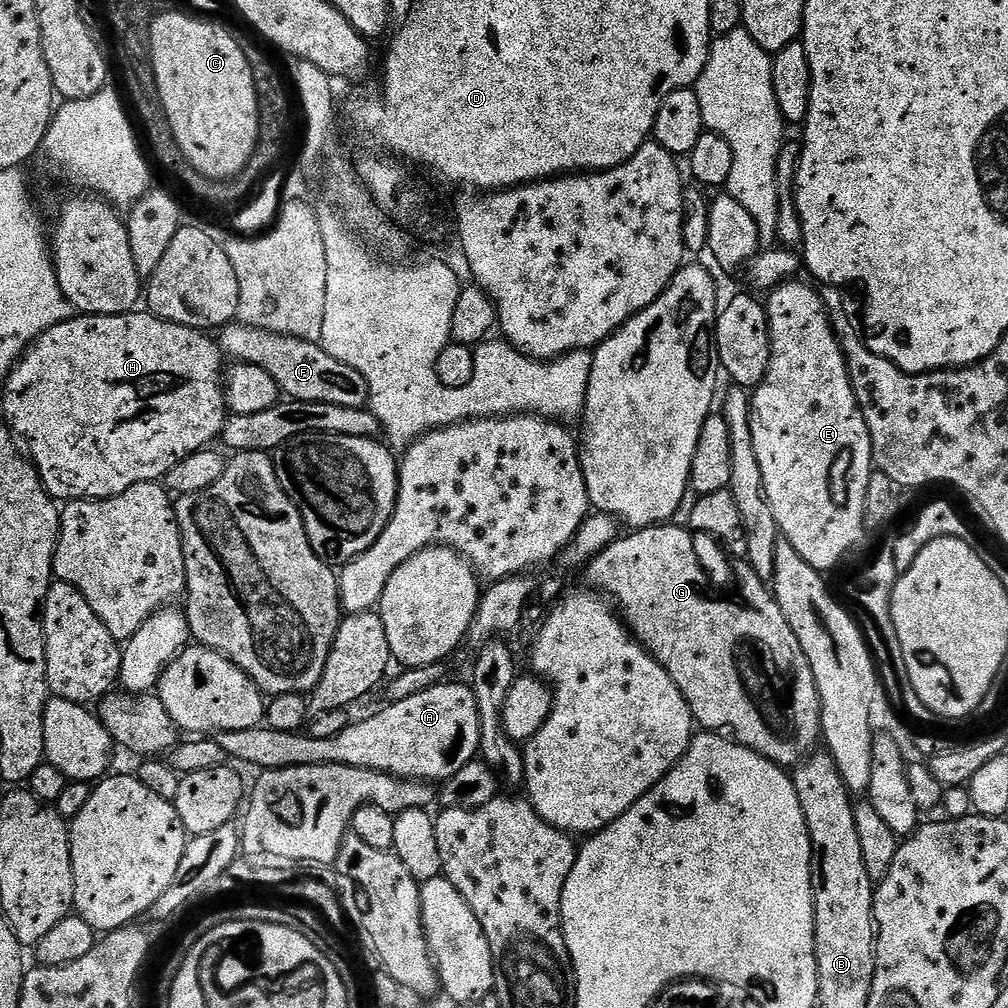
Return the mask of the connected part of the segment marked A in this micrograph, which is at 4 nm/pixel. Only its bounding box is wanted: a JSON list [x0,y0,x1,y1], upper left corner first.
[214,683,480,782]

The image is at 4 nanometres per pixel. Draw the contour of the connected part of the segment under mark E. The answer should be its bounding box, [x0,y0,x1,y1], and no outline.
[749,282,874,574]

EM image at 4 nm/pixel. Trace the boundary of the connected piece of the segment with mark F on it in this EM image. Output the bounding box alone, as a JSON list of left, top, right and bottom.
[218,322,368,408]

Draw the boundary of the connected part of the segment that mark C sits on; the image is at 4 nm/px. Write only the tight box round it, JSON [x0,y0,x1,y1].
[148,10,260,181]

